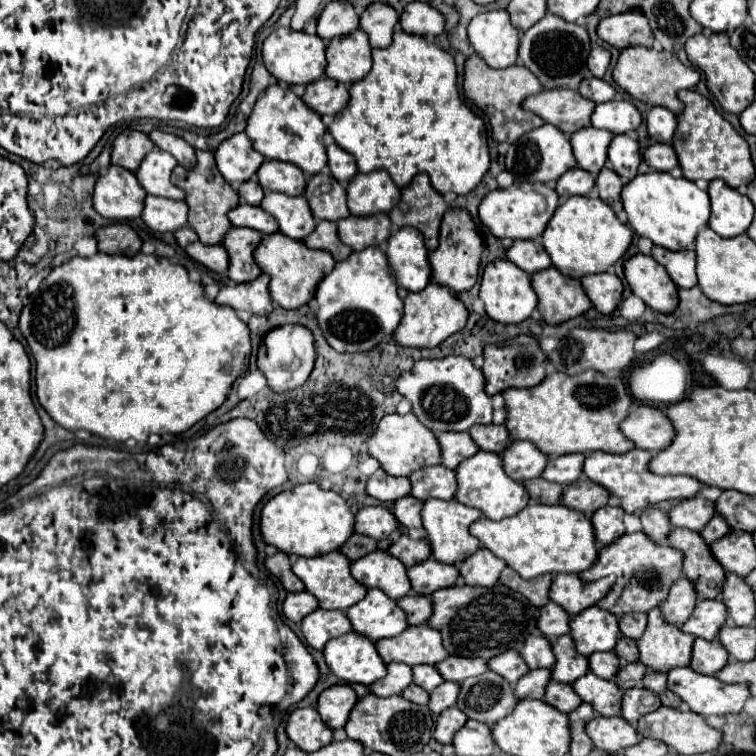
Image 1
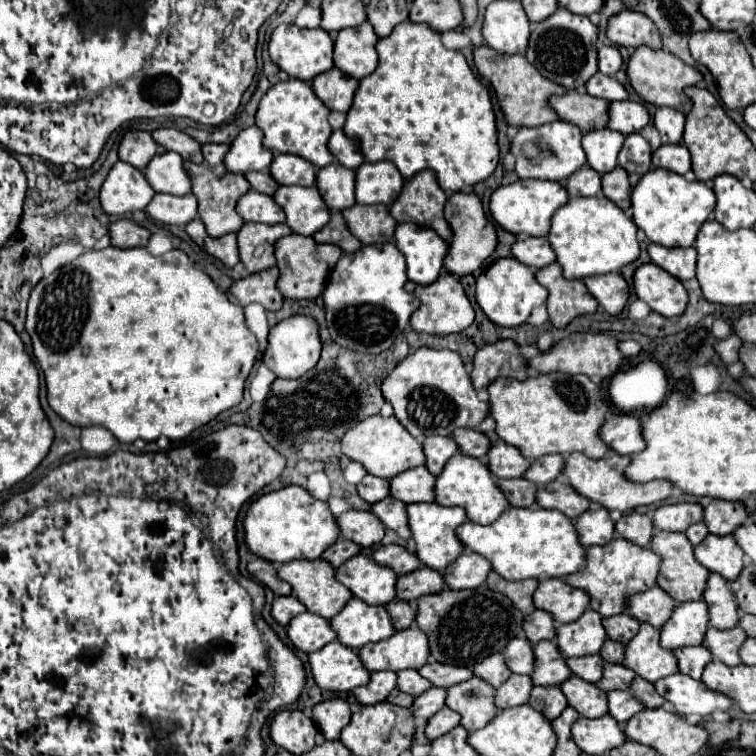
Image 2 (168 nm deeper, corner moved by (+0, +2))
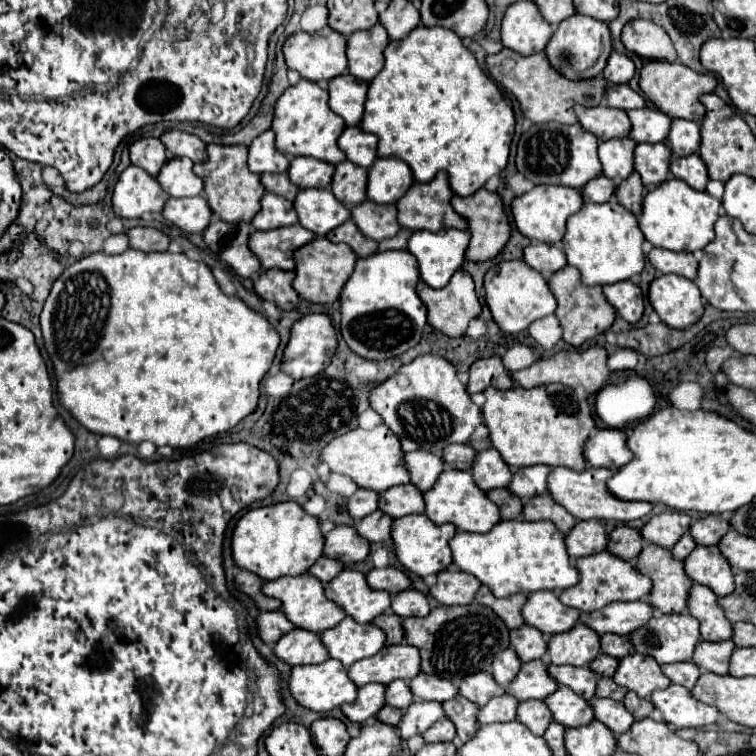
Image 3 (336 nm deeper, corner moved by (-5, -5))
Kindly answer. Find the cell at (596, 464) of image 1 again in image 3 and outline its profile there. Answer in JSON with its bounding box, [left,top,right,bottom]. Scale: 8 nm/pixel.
[549,468,653,522]

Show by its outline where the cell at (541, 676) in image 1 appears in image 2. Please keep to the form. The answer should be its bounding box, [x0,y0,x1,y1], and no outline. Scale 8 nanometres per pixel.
[496,675,532,707]

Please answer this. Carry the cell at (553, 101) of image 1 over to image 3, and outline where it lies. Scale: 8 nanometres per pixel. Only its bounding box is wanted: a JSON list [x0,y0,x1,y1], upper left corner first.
[575,106,629,140]

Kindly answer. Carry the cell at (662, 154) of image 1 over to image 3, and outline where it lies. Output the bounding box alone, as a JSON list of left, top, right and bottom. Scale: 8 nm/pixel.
[669,154,709,190]

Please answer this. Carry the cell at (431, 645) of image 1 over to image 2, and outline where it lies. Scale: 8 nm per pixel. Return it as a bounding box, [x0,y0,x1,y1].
[360,627,428,671]

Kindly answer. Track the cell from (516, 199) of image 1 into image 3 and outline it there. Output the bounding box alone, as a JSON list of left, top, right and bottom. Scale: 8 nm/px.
[511,186,583,242]

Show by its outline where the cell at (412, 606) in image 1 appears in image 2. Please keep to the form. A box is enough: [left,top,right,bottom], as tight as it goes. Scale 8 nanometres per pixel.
[386,599,416,631]

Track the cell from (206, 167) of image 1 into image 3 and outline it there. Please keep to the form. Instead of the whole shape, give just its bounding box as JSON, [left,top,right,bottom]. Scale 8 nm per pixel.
[203,146,265,222]

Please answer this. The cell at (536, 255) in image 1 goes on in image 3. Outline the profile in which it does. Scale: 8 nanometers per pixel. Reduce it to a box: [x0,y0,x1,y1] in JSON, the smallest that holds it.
[523,242,567,276]

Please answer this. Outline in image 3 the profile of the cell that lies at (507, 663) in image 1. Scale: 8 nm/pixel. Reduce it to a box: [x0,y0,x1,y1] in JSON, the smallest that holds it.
[459,672,505,706]

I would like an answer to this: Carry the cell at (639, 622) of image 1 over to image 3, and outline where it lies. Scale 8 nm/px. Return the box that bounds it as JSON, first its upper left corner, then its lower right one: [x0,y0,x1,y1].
[601,634,633,658]

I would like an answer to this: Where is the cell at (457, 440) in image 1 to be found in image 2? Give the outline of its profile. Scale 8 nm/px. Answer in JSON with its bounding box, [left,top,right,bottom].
[422,437,458,477]

